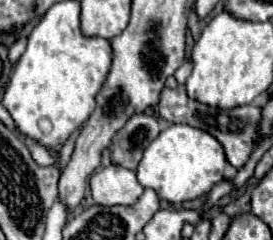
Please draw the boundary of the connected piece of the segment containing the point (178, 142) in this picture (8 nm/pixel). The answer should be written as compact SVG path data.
M179 123L169 125L157 139L151 141L137 167L137 179L143 187L153 189L161 199L169 203L183 203L209 193L217 183L221 183L225 165L227 157L223 147L215 137L211 137L211 133Z

